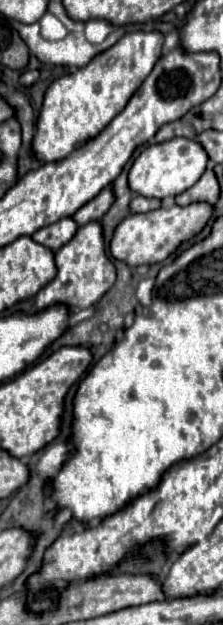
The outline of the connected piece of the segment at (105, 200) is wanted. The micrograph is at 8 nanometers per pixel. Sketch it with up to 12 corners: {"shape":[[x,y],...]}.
{"shape":[[106,186],[86,202],[72,218],[82,226],[102,220],[116,200],[114,188]]}

